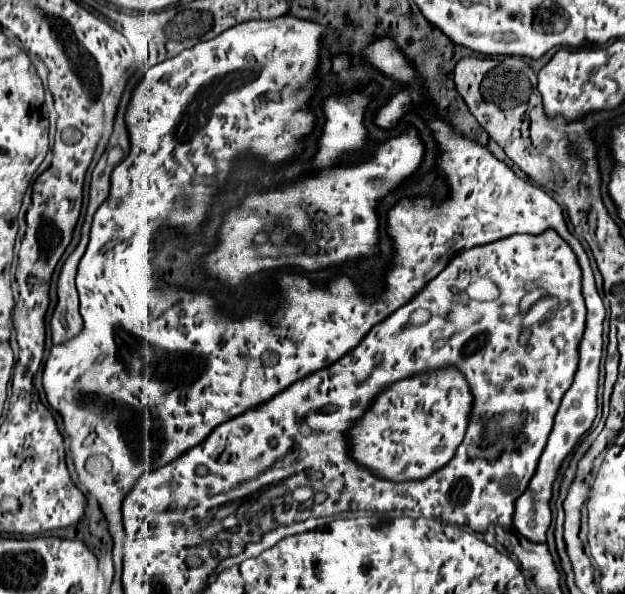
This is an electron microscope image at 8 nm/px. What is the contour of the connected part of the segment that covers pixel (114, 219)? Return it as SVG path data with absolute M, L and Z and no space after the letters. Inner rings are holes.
M293 16L237 24L219 34L219 38L199 42L165 62L151 66L133 90L133 96L127 104L125 124L131 150L111 174L109 198L93 216L89 244L75 276L83 330L67 342L53 344L43 368L43 386L47 400L63 416L65 430L71 438L75 470L87 492L91 492L101 504L101 510L107 518L107 528L113 536L113 556L117 560L123 556L121 502L139 474L165 466L171 462L171 458L183 454L183 450L189 450L191 446L203 442L203 438L207 438L207 434L217 424L243 414L251 406L265 402L293 382L305 378L315 370L321 370L323 366L347 354L375 324L391 316L415 294L419 294L425 284L431 282L457 252L473 246L483 246L511 234L541 234L543 230L553 228L563 240L567 240L569 246L573 246L573 252L577 254L579 266L583 270L583 296L587 304L587 330L579 348L579 370L571 388L561 400L535 476L531 478L523 496L515 502L513 524L527 540L545 542L545 532L551 524L549 502L553 496L553 482L557 478L557 472L567 454L575 448L579 438L591 428L595 420L605 306L597 292L587 252L583 250L581 242L567 230L561 206L547 192L543 192L543 188L515 176L513 170L497 160L489 150L455 134L449 124L435 118L433 110L427 108L423 110L423 118L429 120L429 126L435 132L435 140L441 146L439 172L447 178L451 196L443 202L433 202L429 198L401 200L389 210L387 232L395 242L393 262L397 270L389 270L383 296L359 296L359 288L347 276L335 276L323 290L311 286L307 278L301 278L297 274L279 274L277 282L283 288L283 298L275 304L275 312L271 316L255 314L245 320L231 320L217 310L209 294L175 290L159 284L153 278L151 240L155 230L159 226L175 226L185 232L195 232L197 224L205 220L213 194L219 192L219 188L225 184L233 158L251 152L271 164L277 164L291 160L301 152L301 140L311 132L315 122L315 116L309 112L307 102L311 98L311 92L317 88L313 76L317 72L321 34L323 28L319 24ZM265 94L275 94L277 100L267 100ZM91 456L103 456L107 464L103 462L97 468L87 470L87 460Z

